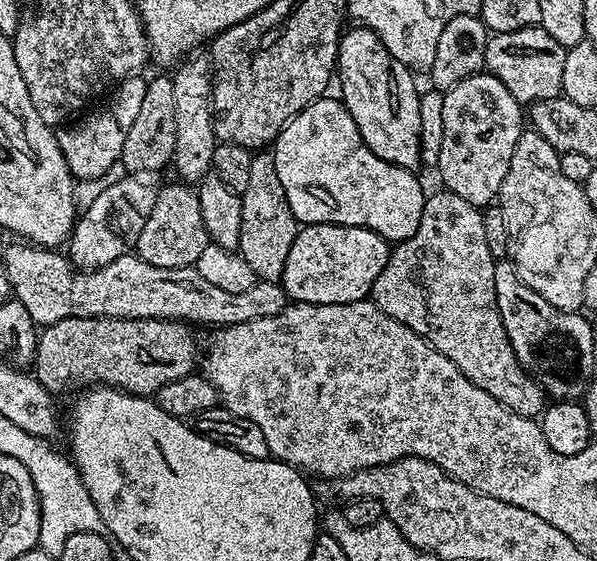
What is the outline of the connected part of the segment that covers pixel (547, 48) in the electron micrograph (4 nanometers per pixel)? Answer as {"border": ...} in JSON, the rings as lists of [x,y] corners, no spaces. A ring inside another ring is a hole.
{"border":[[[542,28],[495,33],[486,38],[485,72],[492,74],[512,95],[519,105],[529,107],[535,101],[551,101],[562,96],[564,59],[566,49],[548,31]]]}

